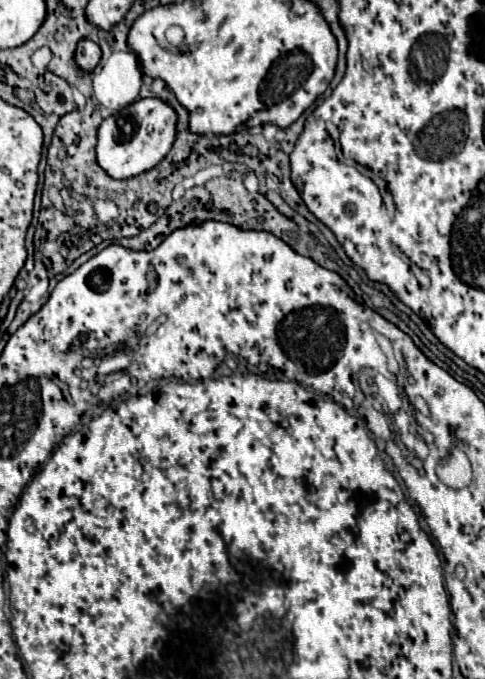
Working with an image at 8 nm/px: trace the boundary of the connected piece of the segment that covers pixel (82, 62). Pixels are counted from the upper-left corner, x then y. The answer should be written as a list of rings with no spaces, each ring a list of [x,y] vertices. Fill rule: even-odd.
[[[80,40],[78,48],[76,48],[76,54],[74,54],[74,62],[80,68],[80,72],[90,74],[96,68],[96,64],[100,62],[100,56],[102,56],[102,52],[100,52],[96,42]]]

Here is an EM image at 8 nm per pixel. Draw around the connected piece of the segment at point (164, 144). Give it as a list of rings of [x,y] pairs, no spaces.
[[[140,98],[106,118],[98,130],[98,166],[116,180],[126,180],[154,168],[172,148],[176,134],[176,112],[158,98]]]

